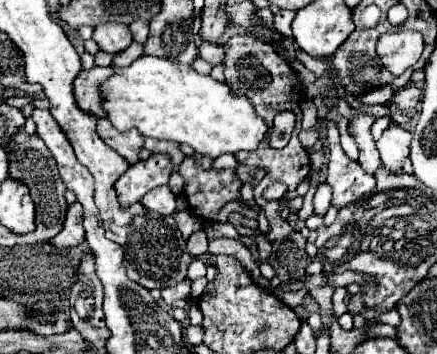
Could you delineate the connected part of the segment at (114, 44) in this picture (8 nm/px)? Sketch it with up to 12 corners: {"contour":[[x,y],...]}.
{"contour":[[104,23],[92,37],[102,51],[120,53],[132,45],[130,27]]}

